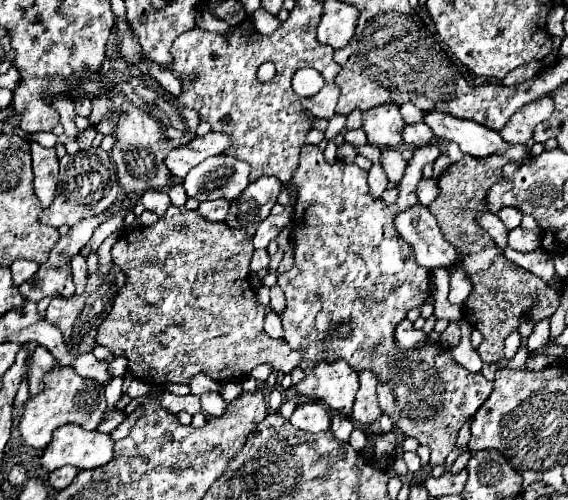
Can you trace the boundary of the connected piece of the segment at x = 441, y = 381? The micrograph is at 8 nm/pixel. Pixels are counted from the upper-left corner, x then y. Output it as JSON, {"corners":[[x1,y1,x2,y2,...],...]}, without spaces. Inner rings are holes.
{"corners":[[437,144,417,148,407,162,405,174,397,186,399,198,395,204,385,204,381,198,373,198,367,188,367,172,357,164,345,164,343,160,327,162,319,146,303,146,299,154,299,168,293,172,293,184,299,188,293,216,295,234,295,266,279,276,279,286,285,292,287,308,281,314,285,342,291,350,303,354,301,368,311,372,319,362,345,360,355,370,371,370,379,378,379,406,383,414,389,414,393,424,405,434,417,438,419,444,431,448,431,466,445,462,447,454,455,448,461,426,475,416,477,408,489,398,493,384,483,374,473,374,455,364,451,356,435,354,431,346,415,348,411,354,401,352,395,346,395,328,407,316,407,310,417,308,431,296,429,270,419,266,413,256,413,248,393,228,393,216,401,208,417,202,415,186,421,180,425,164,435,162,441,148],[337,324,351,324,351,334,345,338,329,338,329,330]]}

